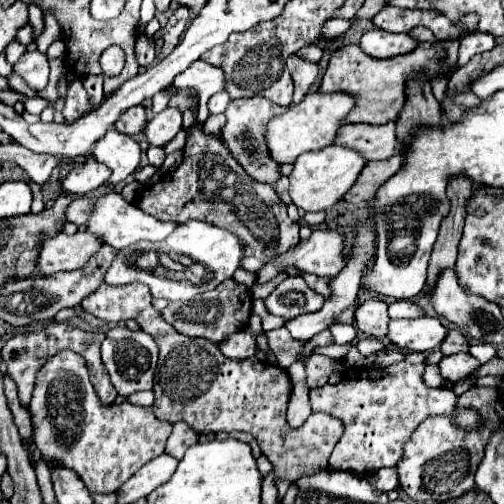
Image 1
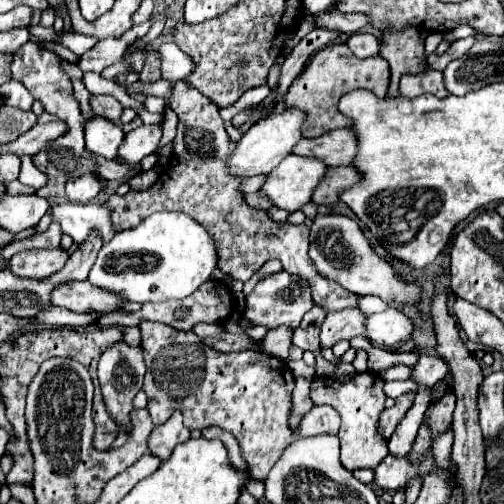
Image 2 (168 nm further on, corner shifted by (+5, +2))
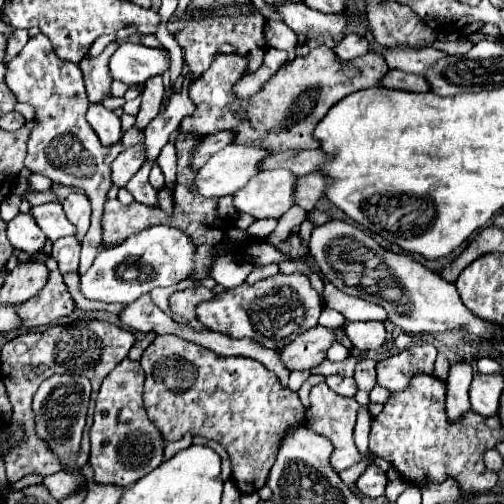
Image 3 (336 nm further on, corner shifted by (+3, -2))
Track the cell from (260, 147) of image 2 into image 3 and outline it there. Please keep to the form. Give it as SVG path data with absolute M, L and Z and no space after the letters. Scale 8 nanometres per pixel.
M226 146L196 170L192 190L204 198L234 194L234 190L258 174L258 160L266 156L268 152L258 146Z

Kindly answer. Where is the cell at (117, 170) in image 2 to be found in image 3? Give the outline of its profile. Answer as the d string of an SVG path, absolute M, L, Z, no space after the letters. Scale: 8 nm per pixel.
M146 162L133 176L132 180L126 184L126 188L130 190L130 194L134 196L136 202L158 208L158 192L156 192L156 190L150 186L150 182L148 182L148 172L150 172L150 168L152 168L152 162Z

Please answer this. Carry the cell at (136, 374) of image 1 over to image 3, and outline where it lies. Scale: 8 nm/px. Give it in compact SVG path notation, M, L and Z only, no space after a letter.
M124 358L104 378L96 396L94 422L90 426L90 466L94 470L96 484L114 484L126 488L162 464L164 440L160 430L146 416L142 394L144 370L140 362Z

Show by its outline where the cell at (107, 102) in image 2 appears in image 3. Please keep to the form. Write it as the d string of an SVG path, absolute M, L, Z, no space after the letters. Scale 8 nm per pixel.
M110 42L100 56L96 56L96 58L88 58L86 56L80 62L90 102L100 104L100 102L104 102L110 96L108 90L110 90L112 78L110 78L110 72L108 72L108 60L110 60L110 56L114 54L116 48L118 48L118 44Z

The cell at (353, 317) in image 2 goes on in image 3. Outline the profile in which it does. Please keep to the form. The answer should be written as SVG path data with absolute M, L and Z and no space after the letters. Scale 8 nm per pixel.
M324 326L310 328L310 330L306 330L304 334L294 338L288 346L284 346L280 350L282 364L290 372L294 372L294 370L310 370L310 368L318 366L324 360L326 350L334 342L336 342L334 330L328 330Z

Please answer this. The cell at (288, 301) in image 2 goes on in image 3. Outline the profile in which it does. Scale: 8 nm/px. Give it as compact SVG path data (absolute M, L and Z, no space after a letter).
M276 274L252 286L244 282L196 306L196 318L208 330L222 332L232 338L250 338L266 348L282 348L298 334L318 326L320 312L322 298L304 274Z

